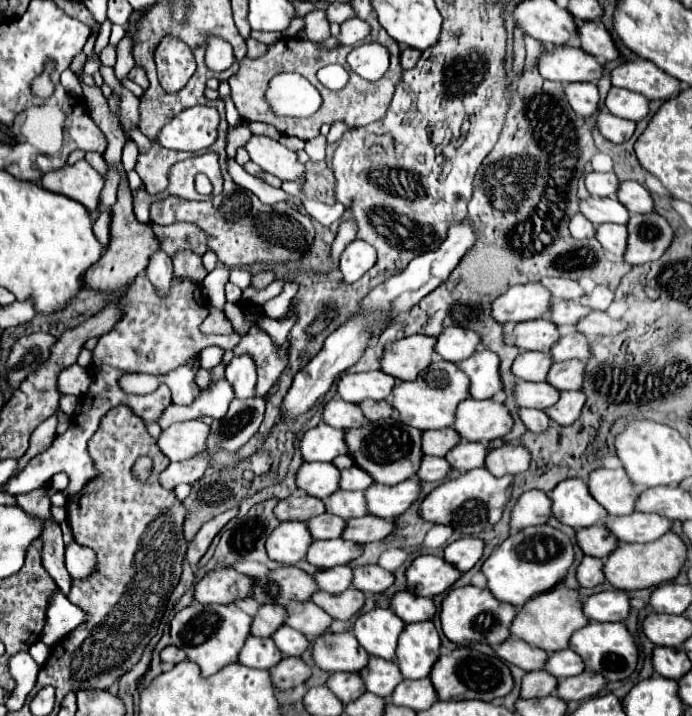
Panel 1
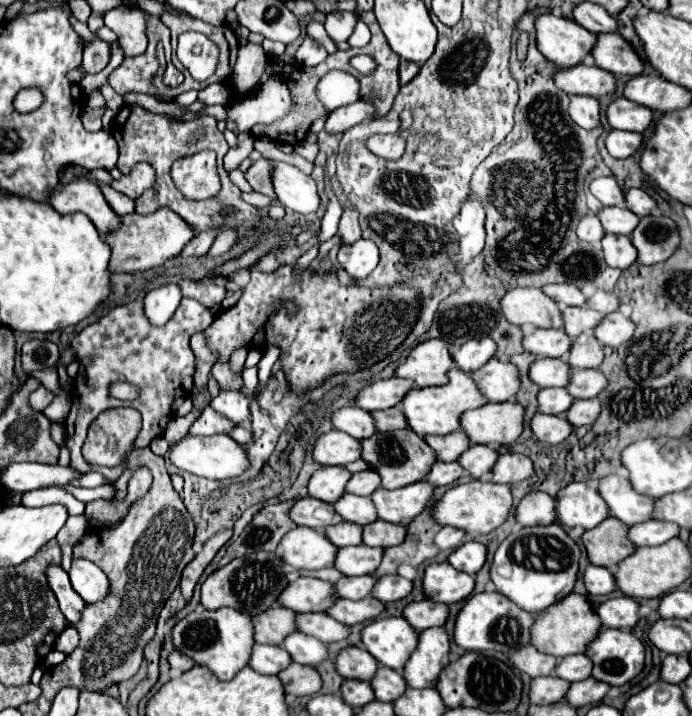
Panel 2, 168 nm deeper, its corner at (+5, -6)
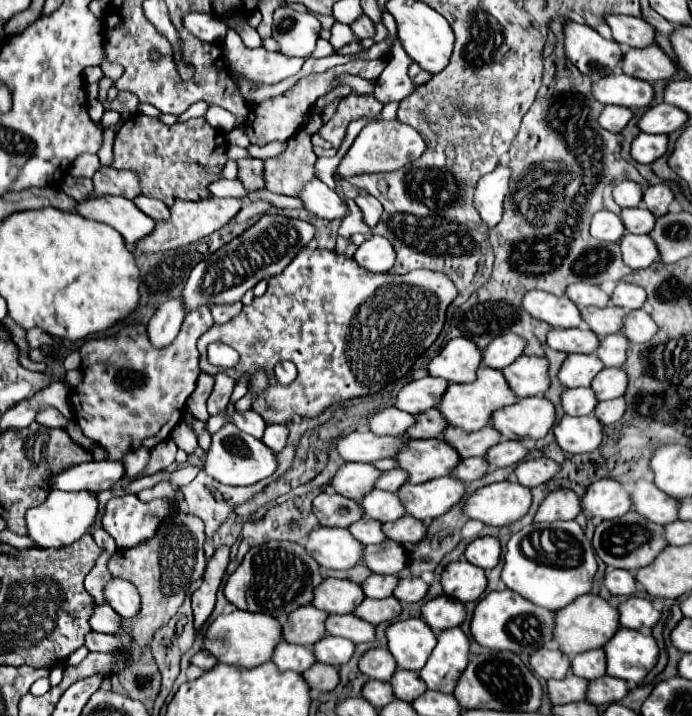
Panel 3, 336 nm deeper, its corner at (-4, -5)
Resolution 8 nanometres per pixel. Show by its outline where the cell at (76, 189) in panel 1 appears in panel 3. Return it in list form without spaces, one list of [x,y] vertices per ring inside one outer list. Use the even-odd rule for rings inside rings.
[[[113,195],[89,197],[77,203],[75,211],[87,219],[111,225],[115,231],[123,235],[127,245],[135,245],[155,227],[155,221],[149,219],[145,213],[141,213],[125,197],[113,197]]]

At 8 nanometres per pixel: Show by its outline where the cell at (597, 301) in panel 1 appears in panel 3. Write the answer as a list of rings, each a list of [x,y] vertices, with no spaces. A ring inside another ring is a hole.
[[[619,283],[611,295],[611,303],[621,307],[621,309],[639,309],[643,303],[645,303],[647,295],[645,295],[645,289],[641,289],[639,285],[633,285],[633,283]]]

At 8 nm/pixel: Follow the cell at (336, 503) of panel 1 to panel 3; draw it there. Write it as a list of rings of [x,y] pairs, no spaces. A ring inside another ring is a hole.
[[[373,489],[371,493],[367,493],[359,501],[359,505],[367,517],[381,523],[387,523],[405,515],[405,509],[401,507],[401,501],[397,501],[397,495],[381,489]]]

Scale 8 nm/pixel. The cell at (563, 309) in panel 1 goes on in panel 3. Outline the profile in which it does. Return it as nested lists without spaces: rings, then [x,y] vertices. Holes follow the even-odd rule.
[[[607,305],[603,309],[599,309],[599,307],[583,307],[581,317],[597,337],[605,337],[605,335],[621,331],[625,311],[621,307],[615,307],[615,305]]]

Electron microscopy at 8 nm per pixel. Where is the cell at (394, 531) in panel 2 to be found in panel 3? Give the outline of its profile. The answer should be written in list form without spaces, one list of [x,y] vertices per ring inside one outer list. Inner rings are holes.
[[[405,515],[405,517],[397,519],[397,521],[385,523],[383,531],[385,531],[387,539],[393,539],[393,541],[397,541],[401,545],[415,545],[425,537],[427,525],[421,523],[419,519],[413,519],[409,515]]]

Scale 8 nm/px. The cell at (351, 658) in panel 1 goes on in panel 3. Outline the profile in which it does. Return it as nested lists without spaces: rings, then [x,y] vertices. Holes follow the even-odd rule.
[[[385,647],[369,649],[361,659],[359,659],[359,669],[367,679],[379,679],[379,681],[389,681],[393,671],[397,669],[393,663],[393,655]]]

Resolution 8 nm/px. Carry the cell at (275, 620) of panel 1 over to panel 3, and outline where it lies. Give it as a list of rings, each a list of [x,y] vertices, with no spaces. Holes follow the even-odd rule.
[[[313,605],[299,607],[297,611],[289,613],[283,625],[283,639],[287,643],[297,643],[311,647],[321,637],[325,637],[325,619],[329,613],[315,609]]]

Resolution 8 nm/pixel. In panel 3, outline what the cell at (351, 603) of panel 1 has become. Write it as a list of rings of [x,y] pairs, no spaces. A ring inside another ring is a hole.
[[[385,597],[385,599],[363,599],[363,603],[353,611],[359,619],[379,625],[383,621],[391,621],[401,613],[401,603],[395,597]]]

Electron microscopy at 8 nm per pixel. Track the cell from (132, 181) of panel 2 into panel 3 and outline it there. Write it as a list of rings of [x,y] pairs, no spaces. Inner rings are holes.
[[[101,167],[93,175],[95,191],[93,195],[121,195],[125,199],[133,199],[141,195],[141,177],[137,171],[129,169],[109,169]]]

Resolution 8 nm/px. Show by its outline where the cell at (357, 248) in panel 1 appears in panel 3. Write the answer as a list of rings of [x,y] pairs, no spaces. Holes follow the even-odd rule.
[[[373,235],[363,241],[361,247],[355,251],[355,261],[373,273],[387,273],[395,263],[393,245],[379,235]]]

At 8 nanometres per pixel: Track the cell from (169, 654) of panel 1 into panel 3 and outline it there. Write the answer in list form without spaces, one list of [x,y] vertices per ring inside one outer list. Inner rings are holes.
[[[199,651],[199,653],[195,653],[195,655],[191,657],[191,663],[197,665],[197,667],[201,667],[203,671],[207,671],[207,669],[211,669],[211,667],[217,665],[217,659],[215,659],[213,655],[209,655],[207,651]]]

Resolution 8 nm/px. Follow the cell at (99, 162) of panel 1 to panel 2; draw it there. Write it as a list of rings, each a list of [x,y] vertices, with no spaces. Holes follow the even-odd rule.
[[[98,184],[98,186],[100,186],[100,190],[104,192],[108,204],[114,208],[116,214],[126,216],[126,214],[132,214],[132,212],[134,212],[136,206],[134,206],[134,200],[132,200],[132,198],[128,198],[128,196],[116,192],[116,190],[112,190],[108,184]]]

